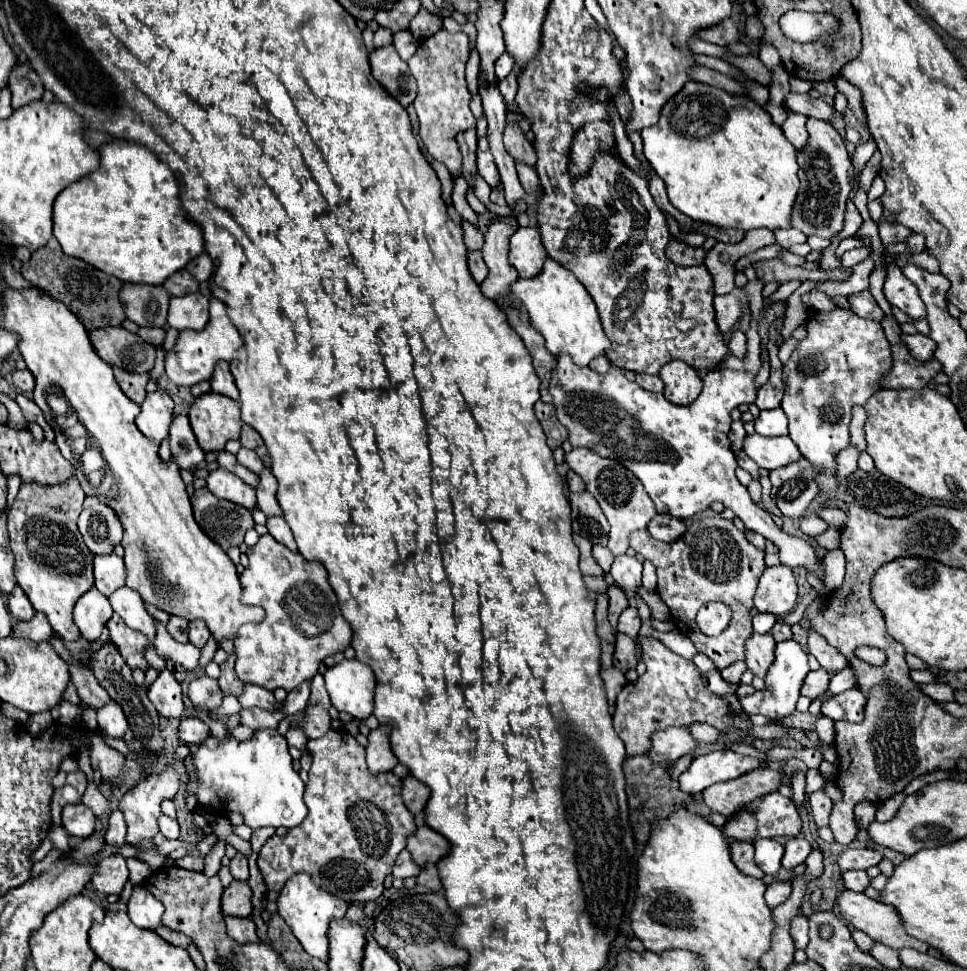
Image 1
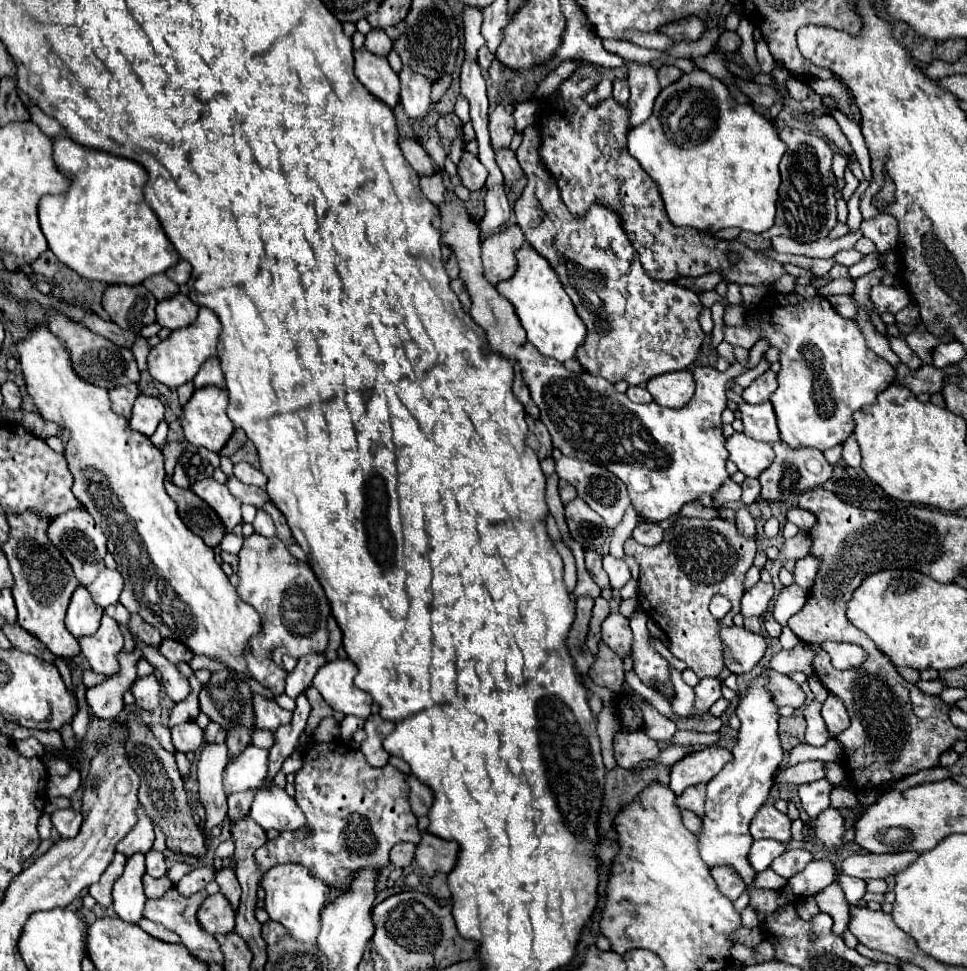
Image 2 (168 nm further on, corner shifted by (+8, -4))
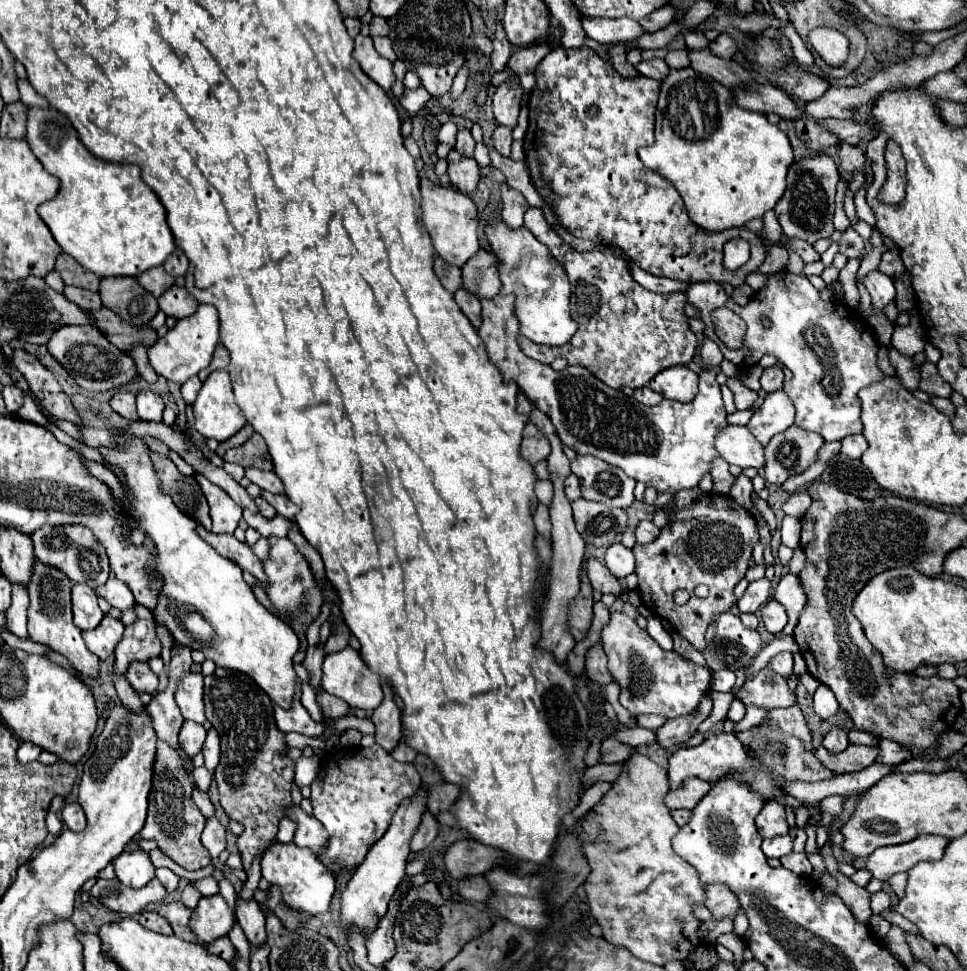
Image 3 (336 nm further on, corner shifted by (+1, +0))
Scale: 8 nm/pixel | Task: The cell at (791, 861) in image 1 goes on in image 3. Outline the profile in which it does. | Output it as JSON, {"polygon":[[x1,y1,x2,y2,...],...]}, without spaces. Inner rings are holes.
{"polygon":[[791,852,791,854,787,854,787,856,781,858,781,864,783,864,787,870,791,870,791,872,795,872,795,874,799,874,799,876,811,876,811,872,813,872,813,866,811,866,811,862,807,860,807,854,805,854,805,852,801,852,801,854]]}

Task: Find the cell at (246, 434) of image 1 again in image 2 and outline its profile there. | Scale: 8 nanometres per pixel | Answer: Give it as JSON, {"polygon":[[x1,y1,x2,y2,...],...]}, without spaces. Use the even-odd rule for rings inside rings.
{"polygon":[[236,428,234,434,230,436,230,440,226,442,226,446,220,450,220,456,232,456,232,454,236,454,246,444,246,440,248,440,248,436,244,434,244,430]]}

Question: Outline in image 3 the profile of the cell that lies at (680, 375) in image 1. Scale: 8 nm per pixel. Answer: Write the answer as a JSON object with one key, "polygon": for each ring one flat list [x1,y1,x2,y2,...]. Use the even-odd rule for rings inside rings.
{"polygon":[[671,366,653,378,649,388,659,392,663,398,691,402,697,394,697,374,687,366]]}

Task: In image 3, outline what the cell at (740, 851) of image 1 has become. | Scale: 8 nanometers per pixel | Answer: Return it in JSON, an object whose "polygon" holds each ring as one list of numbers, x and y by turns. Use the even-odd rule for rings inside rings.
{"polygon":[[715,884,715,886,707,886,707,900,705,906,711,910,715,920,723,920,723,918,735,918,739,912,739,902,735,898,735,894,731,894,731,890,727,890,723,884]]}

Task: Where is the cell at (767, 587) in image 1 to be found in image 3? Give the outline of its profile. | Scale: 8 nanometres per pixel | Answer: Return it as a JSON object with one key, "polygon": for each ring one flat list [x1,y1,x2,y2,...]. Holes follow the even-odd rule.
{"polygon":[[767,578,751,582,747,586,743,598,737,600,739,612,757,612,769,600,769,590,771,590,771,584]]}

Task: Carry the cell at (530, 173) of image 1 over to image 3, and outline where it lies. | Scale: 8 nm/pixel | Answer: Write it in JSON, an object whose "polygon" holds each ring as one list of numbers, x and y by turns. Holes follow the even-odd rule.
{"polygon":[[495,126,493,130,493,146,499,154,503,156,509,156,511,152,511,130,507,126]]}

